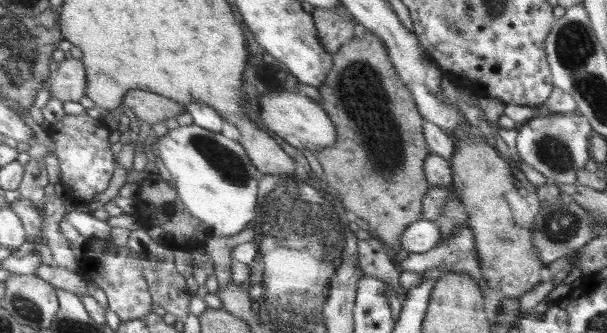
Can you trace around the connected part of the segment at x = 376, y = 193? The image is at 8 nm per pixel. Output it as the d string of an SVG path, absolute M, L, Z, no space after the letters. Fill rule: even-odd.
M366 31L332 57L334 65L324 84L317 87L322 97L318 104L334 122L338 137L331 147L314 153L319 157L328 185L340 196L344 211L367 221L372 235L384 243L395 260L401 260L409 255L399 247L402 233L422 217L422 200L431 188L425 172L427 145L421 133L421 115L415 109L413 94L398 76L389 51L379 37Z

